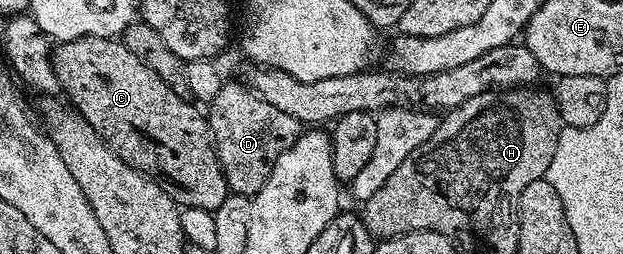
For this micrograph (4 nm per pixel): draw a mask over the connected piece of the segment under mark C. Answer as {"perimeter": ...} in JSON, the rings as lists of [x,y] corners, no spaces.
{"perimeter":[[[82,36],[76,40],[64,40],[52,47],[51,65],[61,92],[68,96],[66,99],[70,107],[86,118],[87,124],[93,126],[104,144],[110,146],[130,168],[170,185],[168,192],[181,208],[201,208],[214,212],[224,207],[229,189],[219,166],[206,115],[198,112],[188,97],[173,94],[162,78],[153,74],[153,70],[149,70],[149,66],[145,66],[145,62],[141,62],[141,58],[137,58],[137,54],[133,54],[133,50],[129,50],[122,39]]]}

